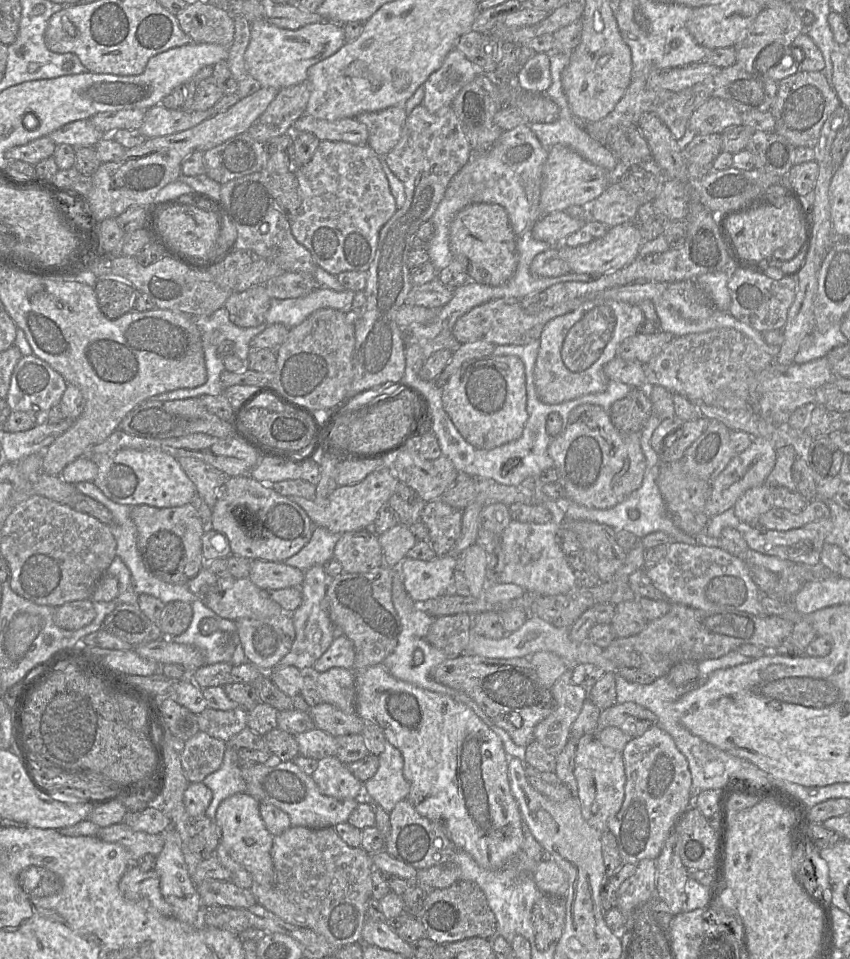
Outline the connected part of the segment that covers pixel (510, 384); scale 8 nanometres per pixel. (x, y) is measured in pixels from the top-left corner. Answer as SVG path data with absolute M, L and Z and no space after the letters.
M512 355L469 360L442 385L442 402L457 430L472 446L491 450L517 440L529 417L524 363Z

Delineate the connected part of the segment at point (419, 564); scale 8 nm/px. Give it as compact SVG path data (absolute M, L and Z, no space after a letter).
M452 554L431 561L405 558L399 565L406 592L416 603L424 603L452 591L459 559Z

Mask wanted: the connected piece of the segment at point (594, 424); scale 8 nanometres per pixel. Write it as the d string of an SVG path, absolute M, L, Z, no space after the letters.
M592 404L580 405L570 412L566 430L554 437L548 447L548 454L554 461L559 482L565 488L566 499L592 509L609 509L624 501L641 486L647 469L641 449L641 432L619 432L612 424L609 412Z

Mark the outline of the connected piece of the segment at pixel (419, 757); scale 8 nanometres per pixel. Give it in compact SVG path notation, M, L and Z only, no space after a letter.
M383 663L355 671L356 680L356 714L366 723L378 725L386 740L395 746L403 756L403 775L410 784L410 792L407 799L415 810L422 816L441 822L449 838L459 850L467 852L475 862L485 869L500 869L518 857L523 842L523 819L518 804L511 792L508 776L508 755L506 754L500 737L494 733L475 713L465 705L448 695L432 692L424 688L413 685L409 682L399 680L392 676Z

